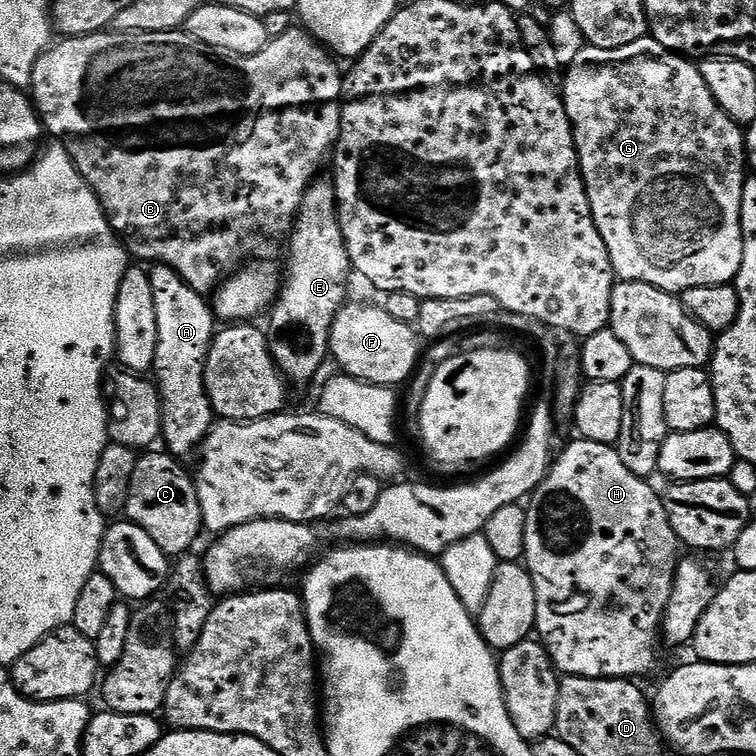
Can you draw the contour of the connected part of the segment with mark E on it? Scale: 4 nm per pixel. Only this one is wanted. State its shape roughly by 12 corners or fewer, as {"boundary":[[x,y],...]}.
{"boundary":[[308,185],[267,313],[289,385],[329,363],[354,269],[336,186]]}

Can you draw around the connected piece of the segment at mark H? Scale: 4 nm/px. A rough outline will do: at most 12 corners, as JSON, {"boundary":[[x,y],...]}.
{"boundary":[[611,444],[526,507],[557,673],[652,668],[682,545]]}

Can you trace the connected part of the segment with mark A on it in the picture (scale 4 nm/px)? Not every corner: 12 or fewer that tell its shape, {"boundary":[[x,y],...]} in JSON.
{"boundary":[[173,268],[158,314],[162,444],[197,451],[214,423],[204,367],[214,308]]}

